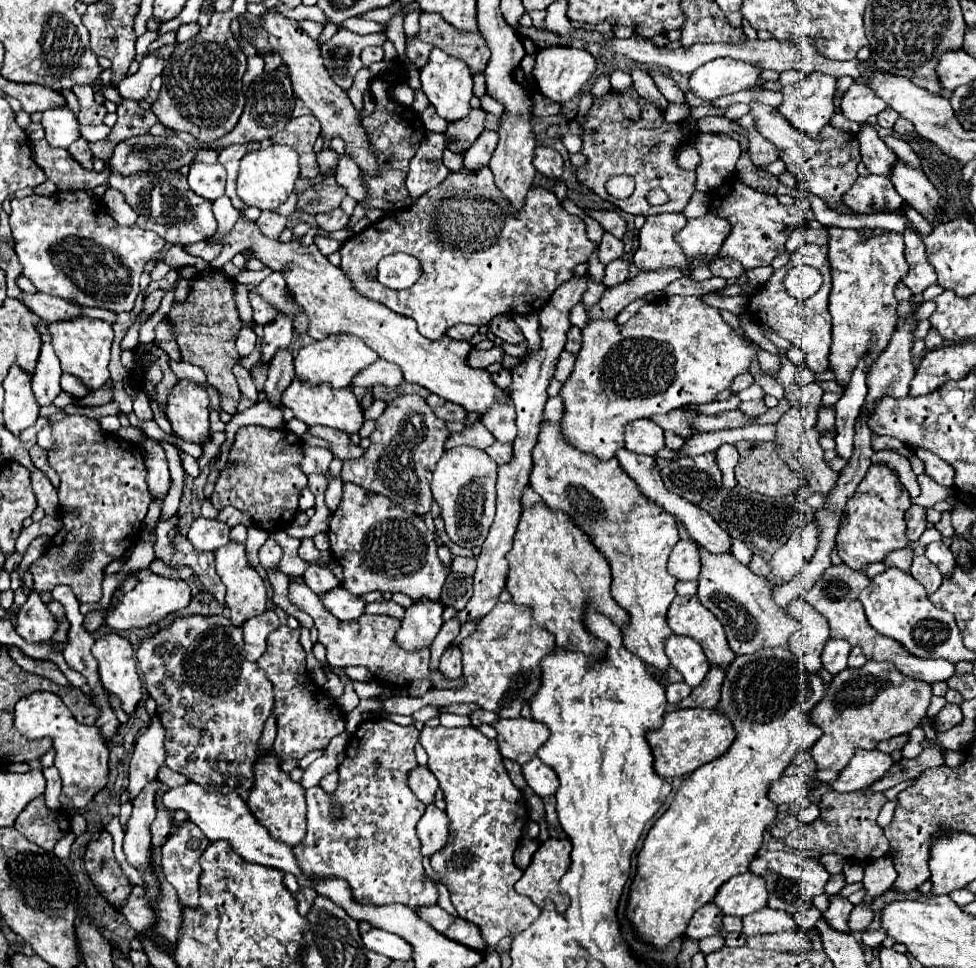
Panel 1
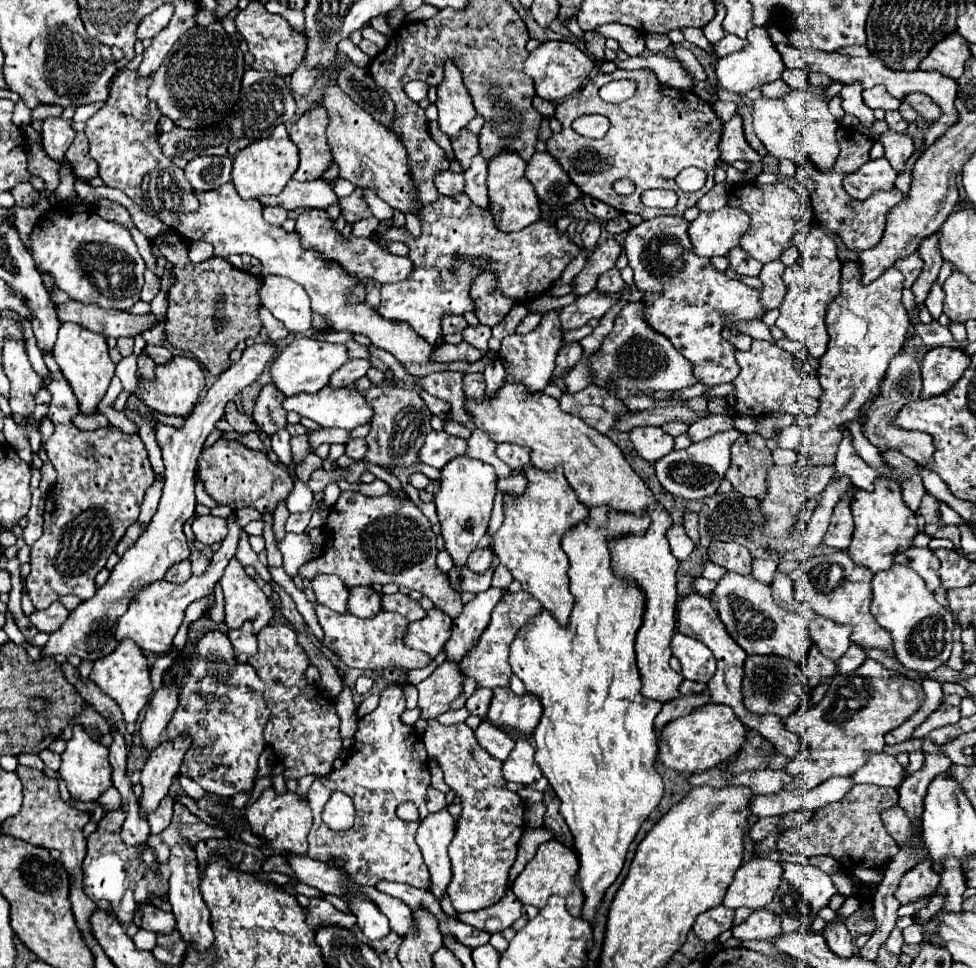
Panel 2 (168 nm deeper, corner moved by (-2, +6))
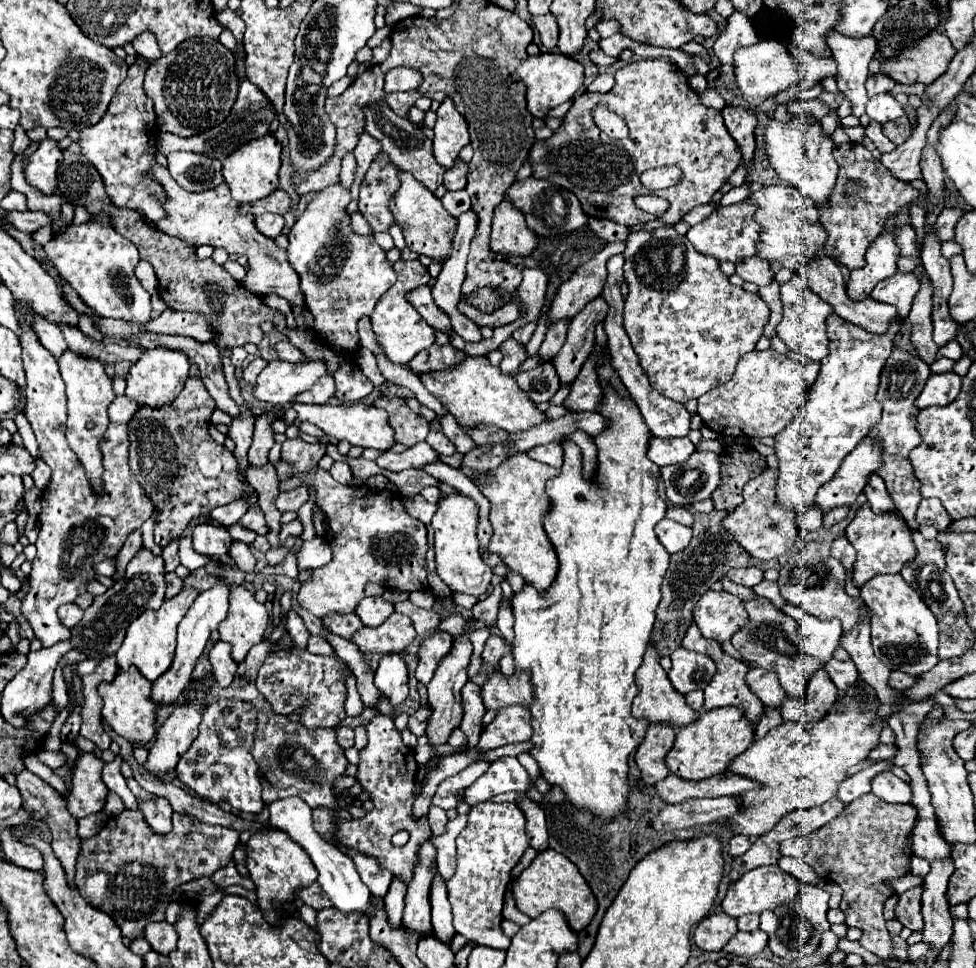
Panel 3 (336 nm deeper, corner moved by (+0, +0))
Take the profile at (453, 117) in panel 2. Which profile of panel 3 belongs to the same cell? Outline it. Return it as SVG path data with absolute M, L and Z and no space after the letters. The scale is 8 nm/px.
M450 96L444 98L440 108L436 110L438 120L434 126L434 156L438 164L450 168L460 154L462 146L470 142L468 124L464 116L454 108Z

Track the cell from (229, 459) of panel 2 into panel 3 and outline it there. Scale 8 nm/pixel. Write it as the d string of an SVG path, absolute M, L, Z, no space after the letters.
M188 378L180 396L164 408L140 408L130 420L130 468L142 484L146 496L158 510L154 540L166 546L176 538L186 524L200 516L210 514L212 508L238 500L240 496L256 506L258 492L238 472L234 454L216 444L208 434L208 418L216 408L206 386L198 378Z

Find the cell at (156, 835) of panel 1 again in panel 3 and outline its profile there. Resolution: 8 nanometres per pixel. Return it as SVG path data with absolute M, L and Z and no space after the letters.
M156 798L156 800L140 800L138 802L140 812L144 814L146 824L158 832L158 834L168 834L172 828L170 816L172 816L172 806L166 798Z

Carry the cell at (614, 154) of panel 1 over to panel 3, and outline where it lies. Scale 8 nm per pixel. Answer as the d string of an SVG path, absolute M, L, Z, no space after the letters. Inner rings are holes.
M648 58L632 64L628 62L620 68L610 92L584 92L574 98L560 128L552 138L534 144L528 162L534 170L532 176L550 180L552 184L574 192L588 216L606 218L626 226L658 218L672 226L694 206L712 200L740 164L740 152L736 150L736 142L722 122L722 112L706 108L700 102L700 96L688 84L688 76L670 60ZM598 104L608 106L628 124L628 138L614 140L596 126L592 108ZM660 166L678 166L682 170L682 180L664 190L646 190L638 176L644 170ZM640 194L662 196L670 206L662 216L648 214L632 202L632 198Z

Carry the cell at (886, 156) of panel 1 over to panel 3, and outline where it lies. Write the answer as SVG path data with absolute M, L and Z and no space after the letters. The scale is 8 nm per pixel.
M830 32L828 46L832 50L832 58L838 62L838 88L844 92L844 96L855 96L852 114L859 118L865 114L869 100L864 87L868 78L868 64L876 54L876 40L872 36L856 40Z

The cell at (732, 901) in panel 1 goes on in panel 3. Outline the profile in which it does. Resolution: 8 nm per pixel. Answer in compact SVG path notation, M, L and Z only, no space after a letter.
M758 866L746 874L742 874L726 892L724 900L722 900L722 910L732 916L744 916L744 914L762 914L764 910L774 910L778 904L782 902L790 902L794 900L794 896L798 894L798 880L784 872L780 866Z

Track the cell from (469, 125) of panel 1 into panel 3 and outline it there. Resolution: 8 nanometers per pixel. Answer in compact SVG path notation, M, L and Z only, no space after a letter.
M458 158L456 164L450 170L446 170L446 174L444 174L444 186L448 190L462 190L462 188L466 188L468 170L470 170L468 162L464 162L462 158Z

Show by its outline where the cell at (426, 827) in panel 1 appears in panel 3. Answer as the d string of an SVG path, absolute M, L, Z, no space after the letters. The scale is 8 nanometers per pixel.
M434 872L434 880L432 880L432 888L430 888L434 936L438 940L442 940L444 944L452 946L456 932L454 932L454 926L452 926L452 908L450 908L446 892L448 892L446 880L440 876L440 872Z

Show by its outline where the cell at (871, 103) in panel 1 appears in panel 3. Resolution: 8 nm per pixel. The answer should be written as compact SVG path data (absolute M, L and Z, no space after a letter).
M876 94L874 98L868 100L866 114L870 116L870 120L884 124L888 120L896 120L896 118L904 116L904 108L898 104L898 100L894 96L890 96L890 94Z

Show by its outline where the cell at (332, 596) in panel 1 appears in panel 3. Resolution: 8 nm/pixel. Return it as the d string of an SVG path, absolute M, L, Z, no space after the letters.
M380 596L378 598L364 598L364 600L360 600L358 610L354 610L354 614L362 620L362 624L370 626L370 628L382 624L392 612L394 612L394 604L382 600Z

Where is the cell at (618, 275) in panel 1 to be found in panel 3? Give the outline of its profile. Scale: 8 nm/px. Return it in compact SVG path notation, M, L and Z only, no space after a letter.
M596 296L584 306L582 312L578 312L572 318L566 342L560 348L558 356L554 356L552 360L562 384L568 384L578 376L584 360L594 348L594 328L598 322L604 320L606 312L608 312L606 300L602 300L602 296Z

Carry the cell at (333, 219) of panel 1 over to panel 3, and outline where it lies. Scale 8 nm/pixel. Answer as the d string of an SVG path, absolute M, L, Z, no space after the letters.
M380 152L366 172L366 184L362 184L358 196L358 212L366 218L374 232L382 232L394 224L388 200L396 192L398 184L394 164L384 152Z

